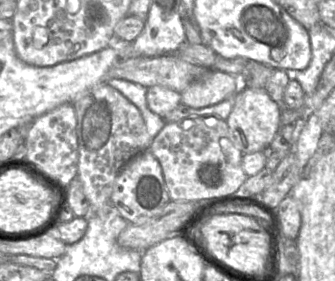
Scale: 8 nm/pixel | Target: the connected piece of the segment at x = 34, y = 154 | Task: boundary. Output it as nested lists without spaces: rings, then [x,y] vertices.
[[[66,103],[37,117],[31,124],[24,140],[27,155],[22,158],[43,178],[61,191],[77,176],[78,139],[77,116],[73,104]]]

